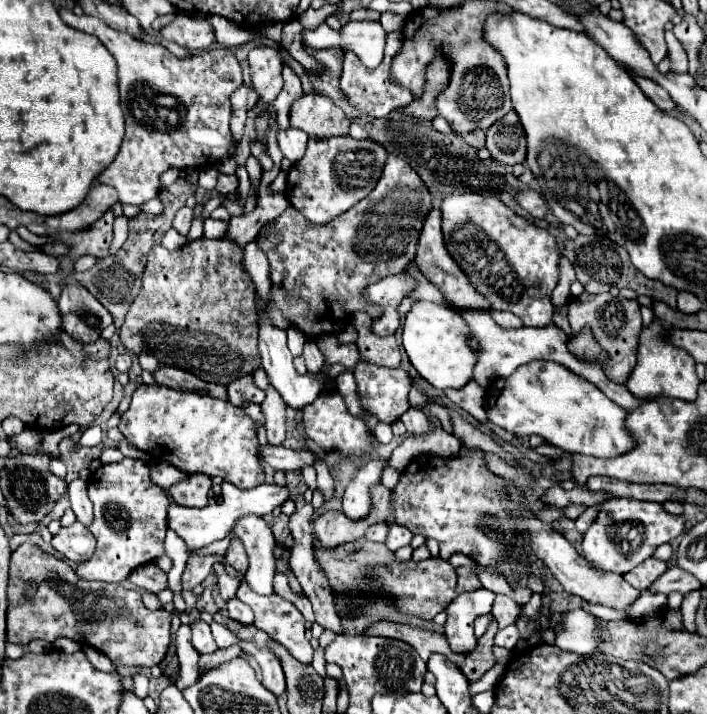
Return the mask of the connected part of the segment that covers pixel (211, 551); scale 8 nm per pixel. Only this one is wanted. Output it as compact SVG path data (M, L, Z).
M231 537L221 539L221 541L213 541L213 545L207 545L205 549L199 549L197 555L219 555L219 557L225 557L225 549L229 547L229 541L231 541Z

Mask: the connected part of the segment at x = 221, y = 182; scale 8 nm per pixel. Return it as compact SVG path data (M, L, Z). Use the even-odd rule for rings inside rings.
M219 175L217 177L217 185L215 185L215 191L217 193L221 193L221 195L227 195L227 193L231 193L231 191L235 191L237 189L237 185L239 185L239 181L237 181L237 177L235 175Z

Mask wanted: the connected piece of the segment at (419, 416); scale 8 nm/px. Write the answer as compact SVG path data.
M409 409L407 413L401 415L401 421L403 421L403 425L407 427L407 431L411 435L423 435L423 433L431 431L429 419L419 409Z

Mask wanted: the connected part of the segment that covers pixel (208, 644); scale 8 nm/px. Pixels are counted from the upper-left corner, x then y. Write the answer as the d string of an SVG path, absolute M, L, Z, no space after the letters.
M193 623L191 625L191 631L193 631L193 647L199 651L199 653L213 653L217 651L217 643L209 631L209 625L207 623Z

